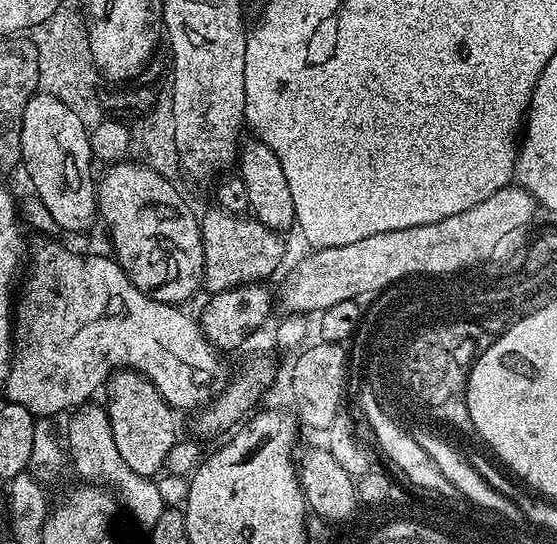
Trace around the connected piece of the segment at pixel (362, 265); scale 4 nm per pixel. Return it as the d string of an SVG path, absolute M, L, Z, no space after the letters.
M512 184L494 190L493 196L485 196L481 204L467 206L465 212L440 222L381 232L344 246L314 249L294 266L284 278L279 292L276 291L278 309L280 306L288 315L310 316L325 308L333 308L333 304L341 304L341 300L347 300L347 295L382 286L391 278L399 278L399 274L407 274L407 271L452 270L465 262L490 262L504 248L516 245L517 240L513 237L534 220L535 210L534 196L522 186Z

